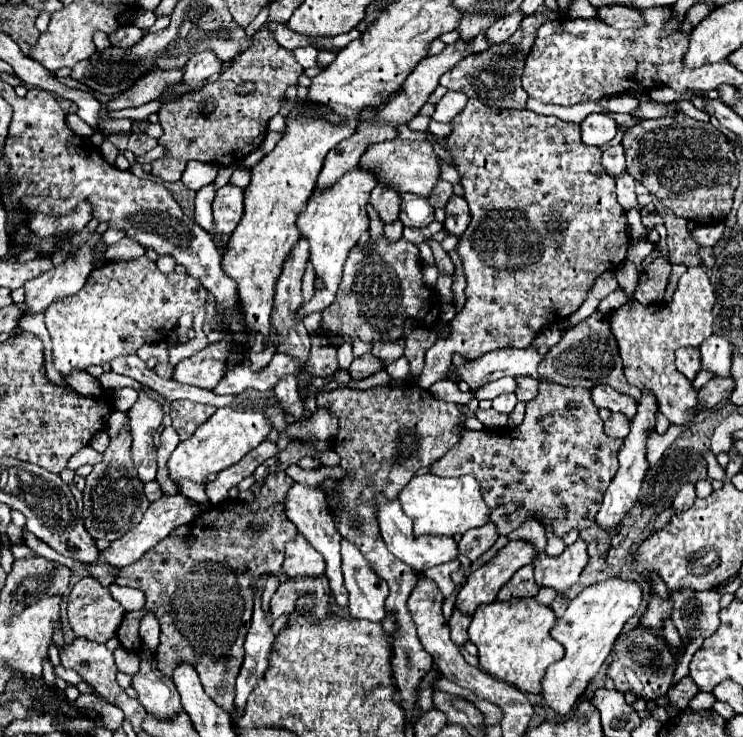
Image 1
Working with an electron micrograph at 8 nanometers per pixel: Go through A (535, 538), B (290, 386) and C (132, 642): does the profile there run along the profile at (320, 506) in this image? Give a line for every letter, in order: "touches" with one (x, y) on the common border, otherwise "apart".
A: apart
B: apart
C: touches (285, 511)

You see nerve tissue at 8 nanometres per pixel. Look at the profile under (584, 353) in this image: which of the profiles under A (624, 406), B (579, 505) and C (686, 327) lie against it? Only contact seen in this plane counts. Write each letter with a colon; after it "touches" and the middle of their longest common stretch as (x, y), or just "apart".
A: touches (616, 391)
B: touches (565, 385)
C: touches (620, 357)

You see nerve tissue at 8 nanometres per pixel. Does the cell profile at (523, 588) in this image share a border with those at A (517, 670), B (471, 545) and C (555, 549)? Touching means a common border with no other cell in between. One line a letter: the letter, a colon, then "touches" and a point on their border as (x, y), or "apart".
A: touches (515, 598)
B: apart
C: apart

